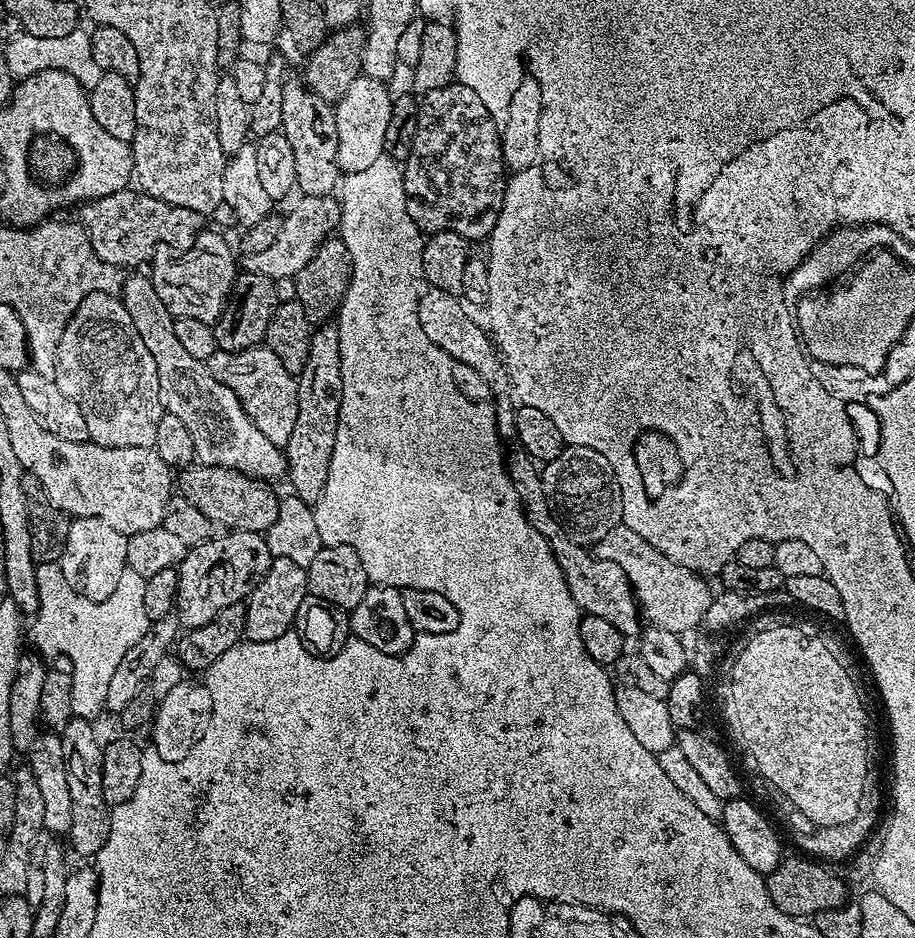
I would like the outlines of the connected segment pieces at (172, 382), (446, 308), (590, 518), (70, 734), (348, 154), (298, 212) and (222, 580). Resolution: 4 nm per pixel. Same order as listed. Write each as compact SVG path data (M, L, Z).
M147 275L130 277L124 284L122 299L130 314L130 322L134 322L134 330L138 330L142 343L154 358L154 366L158 366L158 390L164 411L174 414L174 418L180 419L186 425L186 430L190 430L190 438L194 438L196 460L210 466L238 470L255 480L276 482L279 476L281 479L288 470L288 462L284 458L281 445L270 442L266 434L262 434L262 430L254 426L242 402L238 402L234 390L230 390L230 386L222 386L222 382L218 382L218 378L210 374L207 363L191 357L183 348L182 342L178 342L178 337L174 334L174 317L170 310L166 310L166 306L162 306L162 298L158 298L151 279Z
M431 286L425 287L419 293L416 309L418 310L418 322L422 322L422 334L434 342L452 361L458 364L470 366L470 370L478 370L482 378L490 386L494 397L496 409L496 425L501 437L512 438L516 435L516 408L513 397L510 395L508 383L508 369L505 361L501 360L497 345L491 335L467 312L469 309L462 303L460 296L451 296L449 292L443 292Z
M566 446L558 458L547 461L540 472L540 481L549 509L560 521L569 538L585 546L594 546L610 530L622 524L622 490L610 462L598 450L586 446Z
M77 718L66 722L64 727L67 731L64 748L67 753L67 760L70 761L67 767L66 783L70 786L70 802L72 803L72 809L70 810L72 825L66 840L67 843L72 843L72 848L78 855L88 856L88 858L95 857L96 853L102 850L102 846L106 846L106 838L110 834L110 818L112 817L106 798L102 798L102 758L104 757L102 740L96 737L96 732L92 727L94 727L93 721Z
M363 74L354 78L342 98L335 101L336 125L338 126L338 166L341 173L347 174L354 170L372 165L377 158L385 155L386 126L389 125L393 93L388 93L387 83L371 80Z
M335 195L330 196L300 196L297 204L285 215L280 222L278 238L267 250L249 252L242 260L243 271L257 272L268 276L271 280L283 282L287 278L295 278L298 270L314 258L320 248L320 243L329 239L340 226L340 201Z
M228 530L220 535L205 544L189 547L184 560L178 565L180 577L174 615L181 629L206 626L206 622L210 622L218 610L247 601L252 589L273 562L268 541L261 533Z

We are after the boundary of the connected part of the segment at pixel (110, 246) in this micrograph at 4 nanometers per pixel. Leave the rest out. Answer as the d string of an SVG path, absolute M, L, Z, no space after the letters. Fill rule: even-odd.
M139 190L86 200L79 205L78 212L78 222L86 230L96 257L106 266L120 270L131 264L147 265L158 246L187 246L206 228L205 213L186 210L186 206L170 206L170 202L162 202Z

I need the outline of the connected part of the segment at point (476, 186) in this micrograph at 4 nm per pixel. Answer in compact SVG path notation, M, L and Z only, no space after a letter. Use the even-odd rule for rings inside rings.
M459 82L442 86L442 90L430 90L429 92L425 92L419 97L418 101L417 129L414 133L414 142L410 146L408 160L402 164L404 169L406 210L410 214L412 221L420 227L421 233L453 232L454 234L462 234L462 238L466 238L469 242L476 242L476 240L487 241L494 230L494 222L498 222L498 214L502 210L502 198L504 197L505 181L503 179L500 180L500 175L504 172L506 159L503 156L503 150L500 146L501 133L498 131L498 127L491 122L490 114L486 110L486 106L482 106L478 94L474 94L474 90L470 90L469 86Z

